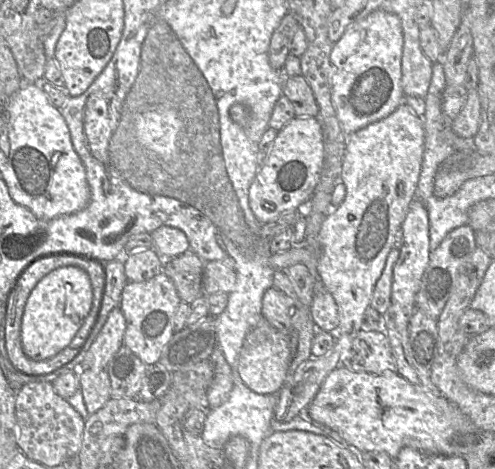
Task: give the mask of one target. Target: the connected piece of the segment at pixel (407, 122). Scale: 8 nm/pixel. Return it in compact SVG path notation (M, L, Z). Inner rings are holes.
M406 103L400 105L388 117L380 121L377 121L375 123L369 124L368 126L346 136L342 170L340 176L340 182L343 183L346 188L346 195L344 200L341 202L341 204L337 208L333 208L331 210L331 212L327 215L327 217L324 219L321 225L319 231L319 241L321 243L321 255L317 262L318 276L322 281L326 290L329 291L333 296L333 298L335 299L335 302L338 307L339 324L335 332L336 342L333 348L327 354L321 357L309 358L308 360L301 363L292 375L287 376L284 385L277 393L277 403L274 409L275 420L279 422L287 422L290 421L295 416L297 416L302 410L306 410L306 408L309 406L309 404L312 402L312 400L320 390L320 387L322 386L328 374L338 366L343 366L342 360L345 354L350 350L354 338L356 337L357 333L362 329L362 323L364 321L365 311L371 303L374 286L377 280L379 279L380 275L382 274L382 271L386 264L387 256L394 246L394 239L395 239L396 232L402 227L402 223L404 222L407 216L409 206L415 198L415 192L416 192L417 183L419 180L421 166L422 166L424 143L425 143L424 119L423 117L414 114L409 109Z

